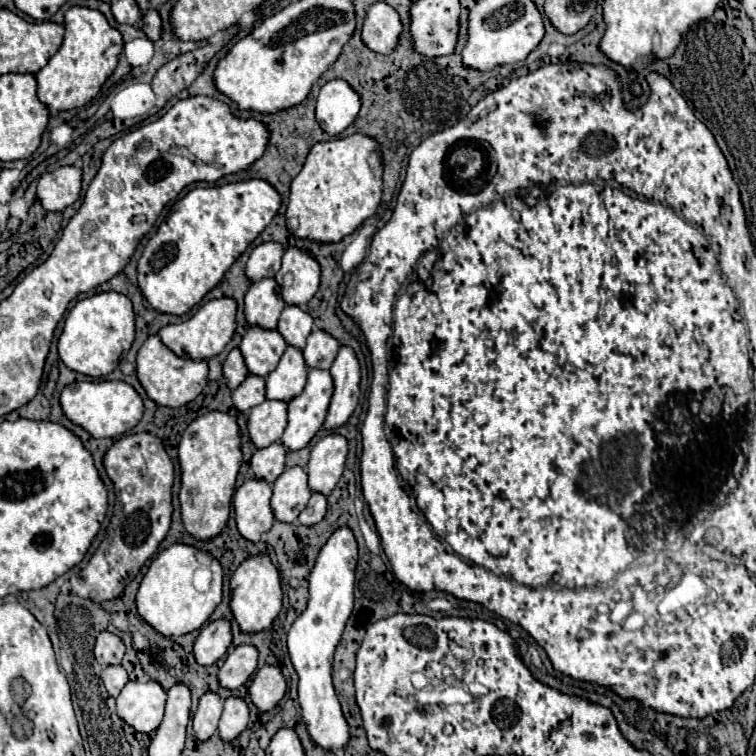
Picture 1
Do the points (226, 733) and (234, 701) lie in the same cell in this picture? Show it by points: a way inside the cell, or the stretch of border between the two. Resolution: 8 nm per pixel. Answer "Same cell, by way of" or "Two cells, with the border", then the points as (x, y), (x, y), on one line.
Same cell, by way of (231, 717)

